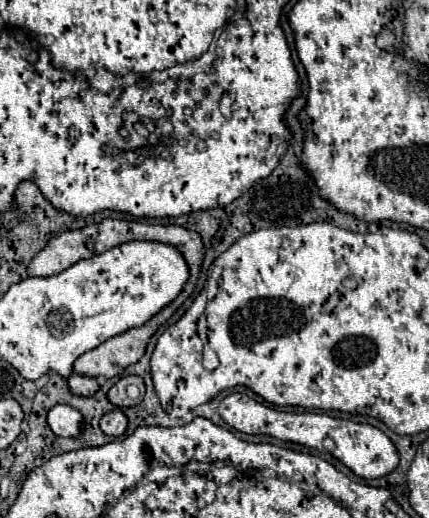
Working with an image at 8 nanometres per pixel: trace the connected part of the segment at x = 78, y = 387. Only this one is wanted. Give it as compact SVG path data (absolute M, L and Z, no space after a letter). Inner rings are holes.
M71 374L71 378L67 380L69 382L69 388L73 394L79 394L79 396L91 396L99 390L99 384L95 378L91 376L81 376L81 374Z

